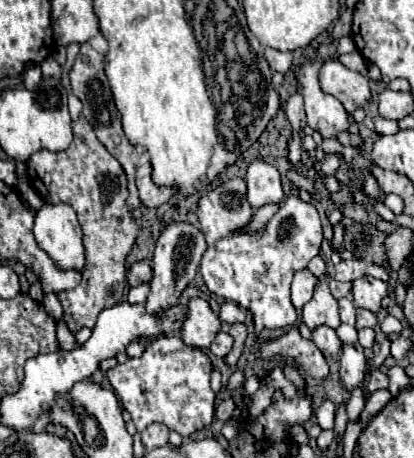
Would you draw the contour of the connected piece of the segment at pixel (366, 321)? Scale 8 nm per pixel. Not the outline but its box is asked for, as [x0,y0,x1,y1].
[355,308,377,330]

